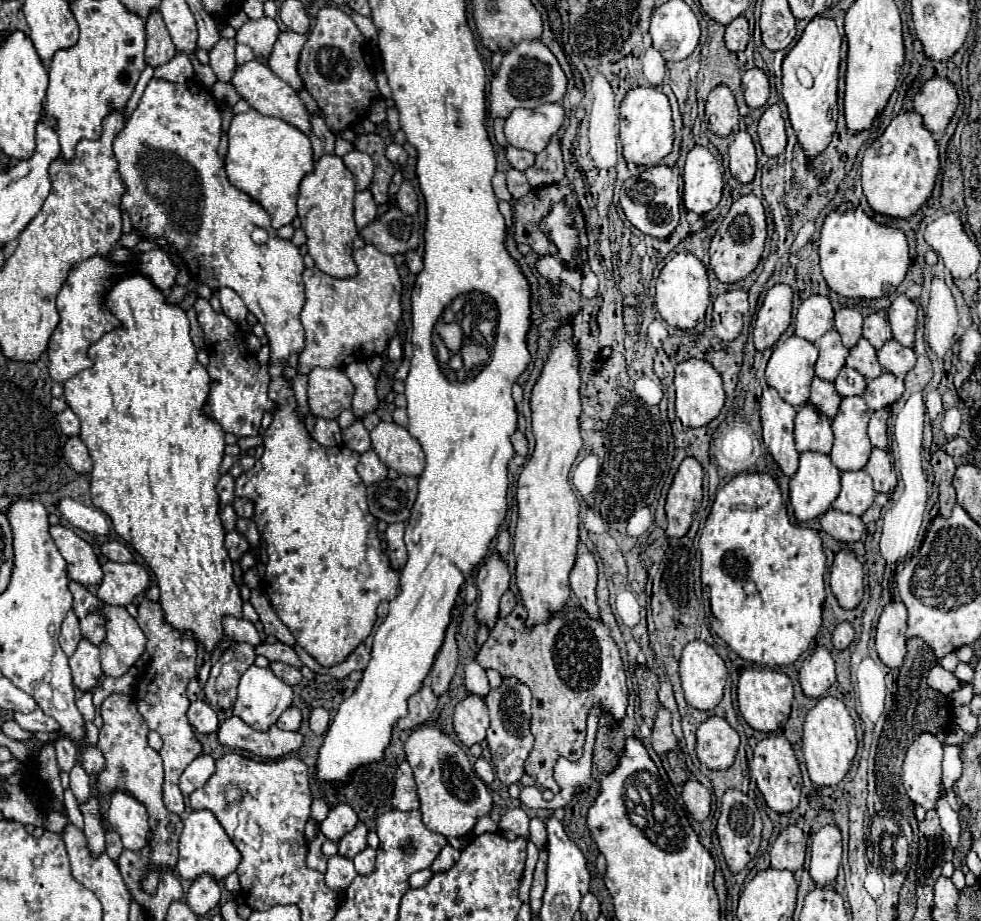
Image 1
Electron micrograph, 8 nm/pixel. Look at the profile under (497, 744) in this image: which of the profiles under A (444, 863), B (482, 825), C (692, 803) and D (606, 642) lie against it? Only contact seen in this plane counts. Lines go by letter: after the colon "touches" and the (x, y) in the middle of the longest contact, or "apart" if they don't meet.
A: apart
B: apart
C: apart
D: touches (530, 716)

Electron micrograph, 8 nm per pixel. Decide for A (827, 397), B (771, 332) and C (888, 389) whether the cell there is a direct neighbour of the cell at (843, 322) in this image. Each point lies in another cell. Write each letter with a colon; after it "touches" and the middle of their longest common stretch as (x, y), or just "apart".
A: apart
B: apart
C: apart

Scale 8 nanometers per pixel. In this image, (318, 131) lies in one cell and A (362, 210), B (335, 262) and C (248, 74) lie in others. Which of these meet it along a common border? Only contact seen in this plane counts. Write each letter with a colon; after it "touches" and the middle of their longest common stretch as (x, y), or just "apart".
A: apart
B: touches (323, 156)
C: touches (311, 125)

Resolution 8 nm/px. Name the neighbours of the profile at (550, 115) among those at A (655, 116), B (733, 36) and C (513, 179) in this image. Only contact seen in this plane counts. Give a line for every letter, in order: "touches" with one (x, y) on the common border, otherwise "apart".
A: apart
B: apart
C: apart

